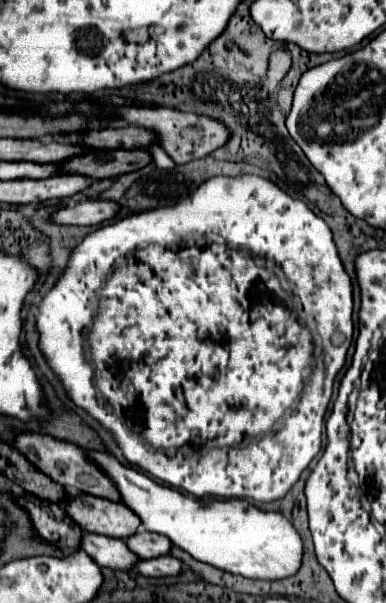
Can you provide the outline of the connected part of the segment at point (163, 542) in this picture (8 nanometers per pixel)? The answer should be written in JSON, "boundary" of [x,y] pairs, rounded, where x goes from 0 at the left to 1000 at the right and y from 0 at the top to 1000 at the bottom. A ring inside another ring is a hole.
{"boundary":[[[376,877],[339,887],[324,900],[365,927],[396,927],[396,924],[433,920],[443,910],[443,897],[433,891],[422,891],[412,884],[386,884]]]}

